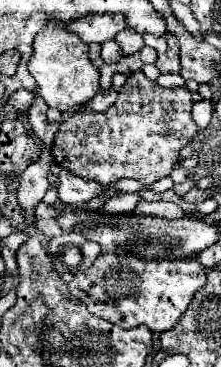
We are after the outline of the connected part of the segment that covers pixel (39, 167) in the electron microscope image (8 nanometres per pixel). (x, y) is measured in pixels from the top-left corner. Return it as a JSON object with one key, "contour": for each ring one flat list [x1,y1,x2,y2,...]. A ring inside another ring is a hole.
{"contour":[[43,150,39,160,31,162,27,166,27,170,21,174,21,186,17,190,17,198,19,198,19,204,23,206,23,210,27,210,27,212,35,210,35,206,41,202,41,198,49,190,47,174,53,164,55,162,53,162,51,150]]}

